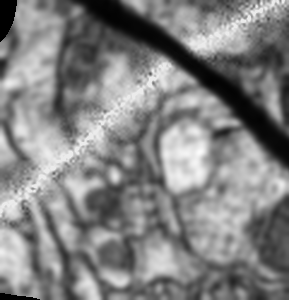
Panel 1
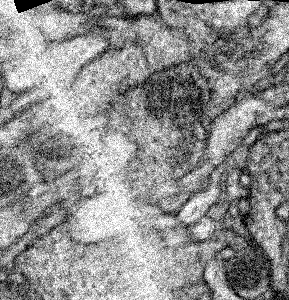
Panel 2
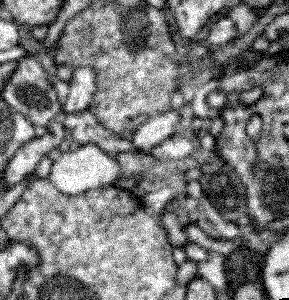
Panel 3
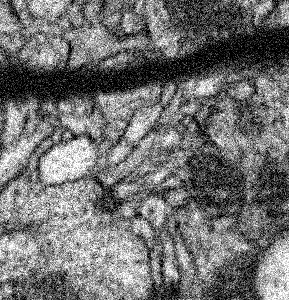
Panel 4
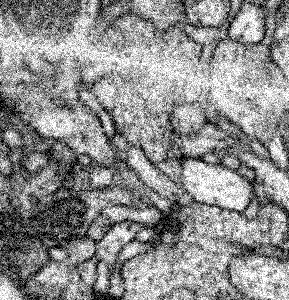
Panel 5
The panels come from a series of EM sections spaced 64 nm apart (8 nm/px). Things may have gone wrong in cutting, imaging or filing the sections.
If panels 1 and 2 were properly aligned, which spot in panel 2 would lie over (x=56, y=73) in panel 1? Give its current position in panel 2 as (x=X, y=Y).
(x=152, y=71)

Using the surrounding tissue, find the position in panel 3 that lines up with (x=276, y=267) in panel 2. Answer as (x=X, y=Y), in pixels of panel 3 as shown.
(x=250, y=193)

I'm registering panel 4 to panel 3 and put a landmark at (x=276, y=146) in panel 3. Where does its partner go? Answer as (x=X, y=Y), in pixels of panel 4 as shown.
(x=269, y=138)

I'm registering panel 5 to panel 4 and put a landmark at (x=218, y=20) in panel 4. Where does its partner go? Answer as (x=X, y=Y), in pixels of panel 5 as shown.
(x=28, y=0)

